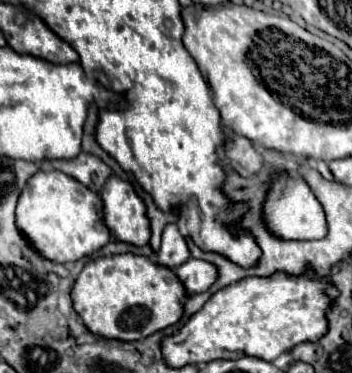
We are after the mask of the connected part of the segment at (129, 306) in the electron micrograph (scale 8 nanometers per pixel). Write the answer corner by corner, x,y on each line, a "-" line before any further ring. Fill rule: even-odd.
117,254
95,258
75,280
71,290
73,308
83,324
97,336
123,342
143,340
149,334
163,330
183,316
183,284
175,280
169,268
163,268
149,258
137,254

